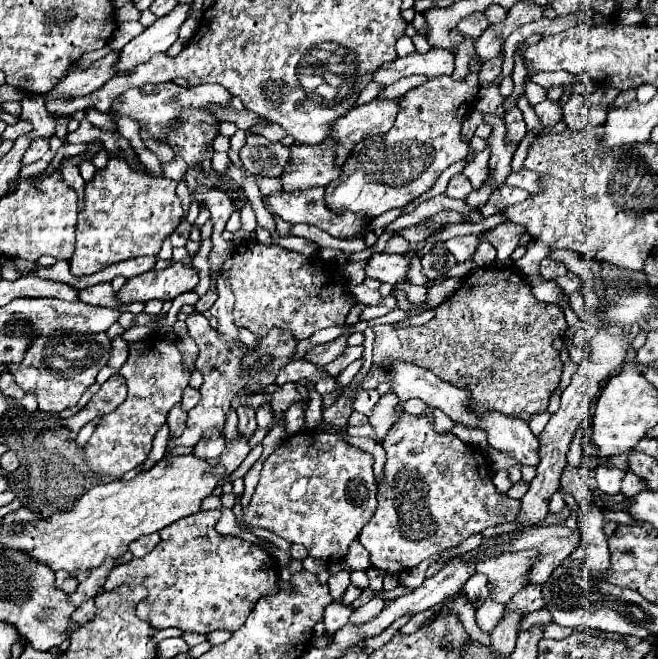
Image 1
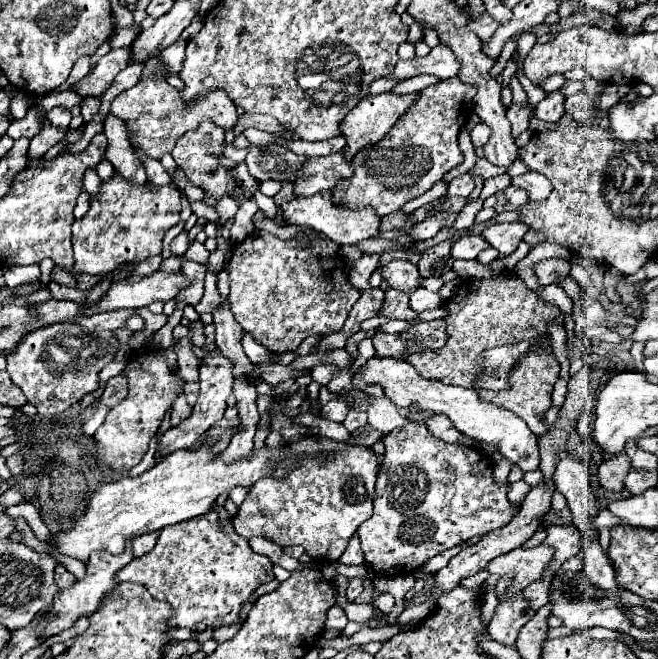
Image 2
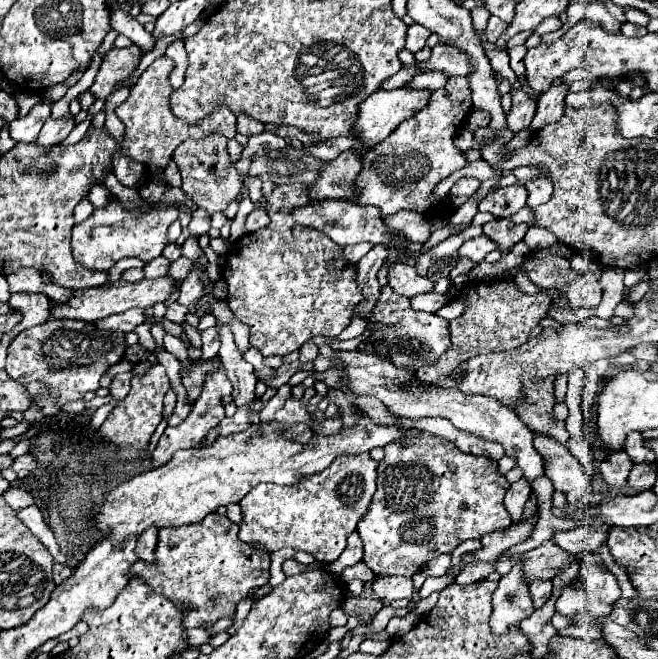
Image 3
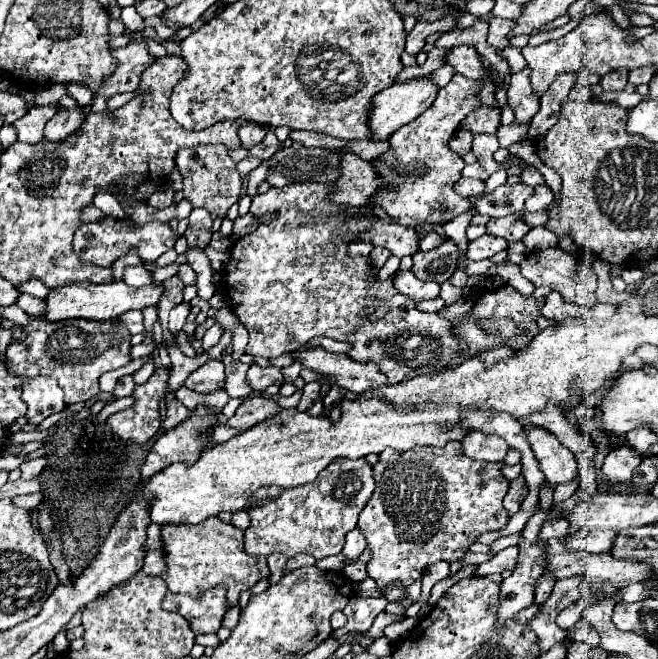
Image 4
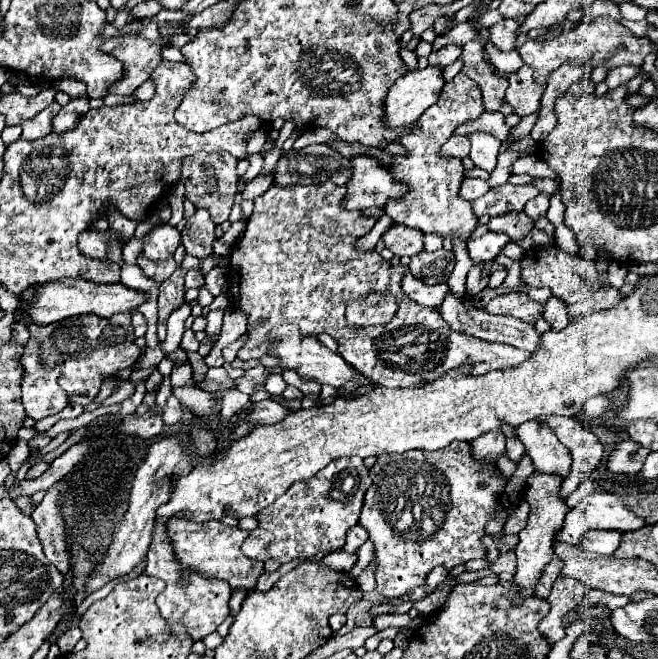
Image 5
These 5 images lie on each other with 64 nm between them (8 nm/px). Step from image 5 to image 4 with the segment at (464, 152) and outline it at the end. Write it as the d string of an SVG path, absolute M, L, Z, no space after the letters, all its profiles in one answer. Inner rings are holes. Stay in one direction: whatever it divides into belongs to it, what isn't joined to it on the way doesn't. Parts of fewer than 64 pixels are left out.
M458 130L458 132L452 136L452 140L450 140L450 148L452 148L456 154L460 154L460 156L464 156L466 152L470 152L470 150L472 150L472 132L468 132L468 130Z

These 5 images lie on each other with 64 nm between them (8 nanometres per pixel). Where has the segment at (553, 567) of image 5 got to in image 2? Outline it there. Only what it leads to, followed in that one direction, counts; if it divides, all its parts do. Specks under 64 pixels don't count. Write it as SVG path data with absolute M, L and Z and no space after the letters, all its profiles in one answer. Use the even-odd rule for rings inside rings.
M536 580L522 592L522 596L532 610L540 610L548 602L548 588L550 588L550 582Z

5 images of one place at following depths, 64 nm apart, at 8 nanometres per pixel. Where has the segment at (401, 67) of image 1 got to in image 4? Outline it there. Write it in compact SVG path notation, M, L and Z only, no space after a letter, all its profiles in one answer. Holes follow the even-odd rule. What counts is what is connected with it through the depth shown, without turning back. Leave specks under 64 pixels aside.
M454 46L444 56L444 64L454 66L456 74L462 74L470 80L480 80L484 76L484 66L478 60L478 52L474 46Z

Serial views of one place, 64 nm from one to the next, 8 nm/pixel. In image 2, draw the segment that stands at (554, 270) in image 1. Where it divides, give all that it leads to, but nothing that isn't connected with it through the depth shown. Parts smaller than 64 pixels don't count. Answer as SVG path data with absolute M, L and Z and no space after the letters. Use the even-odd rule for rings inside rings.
M548 258L548 260L538 262L534 266L534 270L536 270L540 284L552 284L552 282L558 284L564 276L568 276L570 264L566 260L560 260L560 258Z

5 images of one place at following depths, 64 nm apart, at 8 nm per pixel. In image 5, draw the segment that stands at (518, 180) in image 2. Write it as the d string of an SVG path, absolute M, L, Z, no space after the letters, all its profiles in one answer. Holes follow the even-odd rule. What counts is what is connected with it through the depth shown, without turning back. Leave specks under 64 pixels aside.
M538 194L536 198L532 198L530 202L526 202L526 206L524 206L524 212L532 218L532 220L536 220L538 216L544 216L546 214L546 210L548 210L548 204L550 204L550 196L548 194Z

